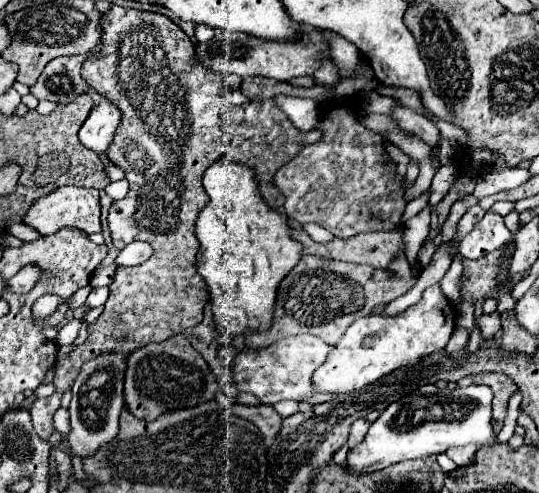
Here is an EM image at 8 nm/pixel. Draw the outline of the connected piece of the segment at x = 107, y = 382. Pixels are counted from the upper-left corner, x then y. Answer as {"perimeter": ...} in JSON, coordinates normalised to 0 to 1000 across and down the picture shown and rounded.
{"perimeter":[[[187,716],[154,736],[150,757],[135,781],[135,809],[128,822],[132,870],[121,886],[128,903],[128,923],[158,931],[173,923],[187,903],[210,895],[221,874],[221,842],[232,826],[228,769],[232,769],[232,728],[236,716]]]}

